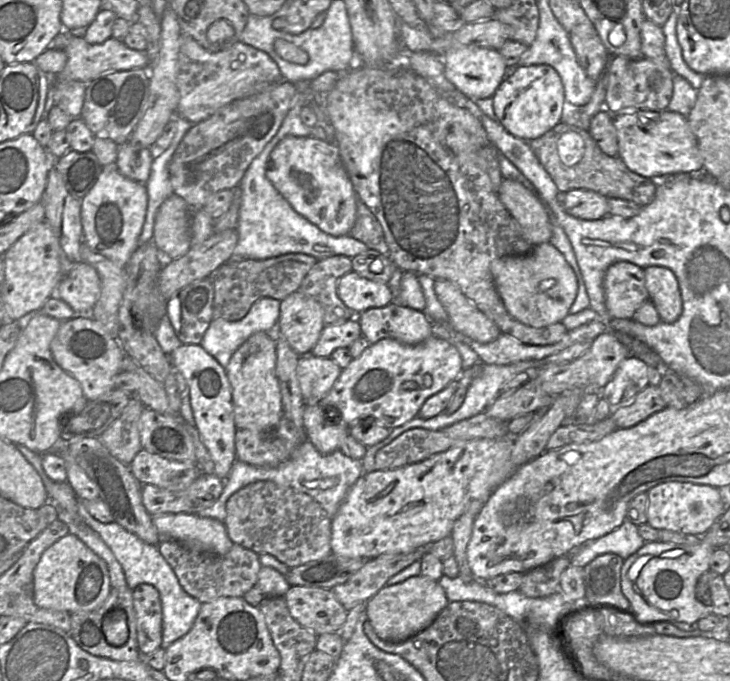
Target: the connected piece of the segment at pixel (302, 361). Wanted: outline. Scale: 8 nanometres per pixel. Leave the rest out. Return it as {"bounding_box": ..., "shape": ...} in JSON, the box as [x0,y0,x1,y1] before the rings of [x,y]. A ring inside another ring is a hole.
{"bounding_box":[296,354,341,405],"shape":[[[310,354],[299,357],[296,373],[305,404],[318,405],[337,381],[341,368],[331,358]]]}

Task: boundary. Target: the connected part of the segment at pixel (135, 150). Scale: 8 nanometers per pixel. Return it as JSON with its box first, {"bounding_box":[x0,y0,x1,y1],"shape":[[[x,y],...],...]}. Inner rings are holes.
{"bounding_box":[115,141,153,184],"shape":[[[126,141],[118,145],[115,166],[125,177],[146,184],[153,162],[153,150]]]}

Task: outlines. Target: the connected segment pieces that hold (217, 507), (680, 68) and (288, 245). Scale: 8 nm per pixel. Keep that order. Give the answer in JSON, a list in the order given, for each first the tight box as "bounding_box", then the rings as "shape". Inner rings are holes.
[{"bounding_box":[196,440,363,522],"shape":[[[305,440],[293,451],[288,460],[276,467],[257,467],[236,459],[224,482],[223,492],[219,499],[213,506],[200,510],[196,514],[200,517],[213,518],[224,522],[226,503],[234,493],[257,481],[272,481],[279,486],[289,487],[312,497],[320,504],[327,516],[332,519],[349,489],[363,473],[361,461],[351,459],[343,455],[339,450],[326,455],[321,454],[308,440]]]},{"bounding_box":[661,5,705,89],"shape":[[[673,5],[668,19],[661,26],[665,36],[665,54],[668,59],[669,68],[673,73],[685,78],[693,88],[699,89],[705,75],[692,70],[683,59],[681,46],[679,45],[676,33],[679,12],[680,6]]]},{"bounding_box":[233,90,368,260],"shape":[[[297,90],[297,102],[294,104],[294,106],[292,106],[288,113],[286,114],[279,130],[277,131],[277,133],[271,138],[271,140],[265,145],[265,147],[263,148],[263,150],[253,159],[253,161],[251,162],[251,164],[249,165],[249,167],[247,168],[247,170],[245,171],[245,174],[243,175],[240,183],[238,186],[236,186],[235,188],[233,188],[233,201],[236,203],[236,208],[237,208],[237,216],[239,216],[238,218],[238,223],[237,223],[237,233],[238,233],[238,242],[237,245],[234,249],[234,258],[251,258],[251,259],[256,259],[256,260],[264,260],[264,259],[268,259],[268,258],[272,258],[272,257],[276,257],[276,256],[282,256],[285,254],[289,254],[289,253],[303,253],[303,254],[307,254],[307,255],[311,255],[313,257],[315,257],[317,260],[321,260],[321,259],[325,259],[334,255],[344,255],[347,257],[354,257],[358,254],[364,253],[365,251],[367,251],[368,247],[361,241],[356,240],[355,238],[353,238],[351,235],[343,235],[343,236],[333,236],[330,234],[327,234],[325,232],[323,232],[322,230],[320,230],[317,226],[315,226],[313,223],[311,223],[310,221],[308,221],[306,218],[304,218],[303,216],[301,216],[299,213],[297,213],[292,206],[287,202],[287,200],[275,189],[275,187],[272,185],[272,183],[268,180],[267,176],[266,176],[266,163],[268,160],[268,157],[270,155],[270,153],[272,152],[272,150],[274,149],[274,147],[287,135],[293,135],[293,136],[297,136],[297,137],[305,137],[305,136],[310,136],[312,135],[312,131],[313,131],[313,127],[308,127],[306,125],[304,125],[300,119],[300,109],[303,106],[303,104],[307,103],[307,96],[300,96],[298,98],[298,90]]]}]

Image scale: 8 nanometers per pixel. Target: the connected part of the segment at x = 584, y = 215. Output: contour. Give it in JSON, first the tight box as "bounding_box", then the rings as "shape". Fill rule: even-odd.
{"bounding_box":[562,189,607,220],"shape":[[[572,189],[562,194],[564,210],[584,220],[596,220],[607,215],[607,202],[607,197],[587,189]]]}

